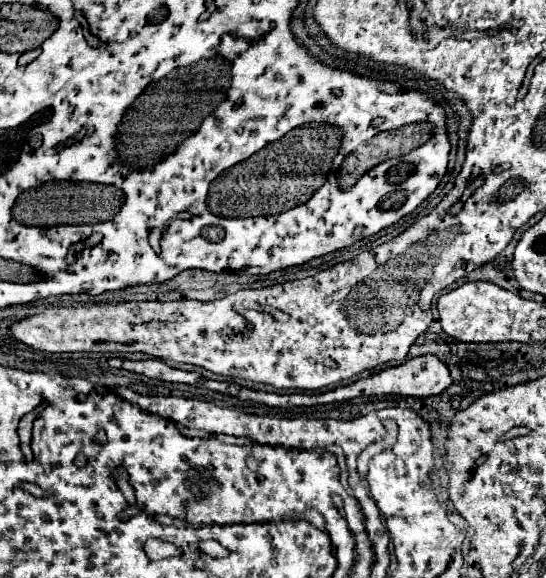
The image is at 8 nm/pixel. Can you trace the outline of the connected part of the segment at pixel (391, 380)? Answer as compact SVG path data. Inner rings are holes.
M424 355L424 357L416 357L416 359L410 359L402 365L396 365L396 367L388 367L388 369L382 369L380 373L376 373L374 377L368 377L368 379L360 379L351 385L338 387L332 391L328 391L323 394L316 394L316 399L324 399L326 403L318 404L330 404L341 403L350 401L356 397L362 397L362 395L408 395L408 397L432 397L432 395L440 395L442 391L446 391L448 387L452 385L452 377L450 377L450 371L448 367L436 357L436 355Z

